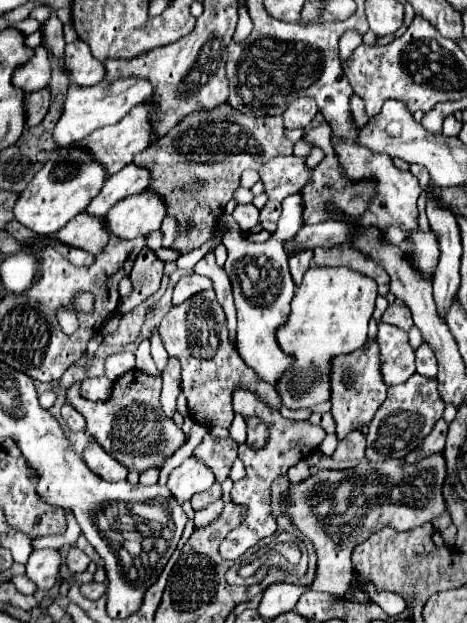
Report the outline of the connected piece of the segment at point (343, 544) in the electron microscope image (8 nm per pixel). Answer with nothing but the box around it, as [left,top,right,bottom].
[288,455,446,595]

